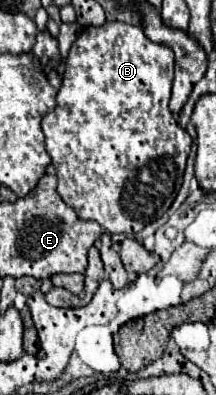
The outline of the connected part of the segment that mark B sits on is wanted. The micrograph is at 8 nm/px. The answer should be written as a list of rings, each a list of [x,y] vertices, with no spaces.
[[[105,23],[101,27],[85,27],[79,31],[75,43],[71,45],[69,57],[67,57],[67,65],[65,65],[65,75],[63,75],[63,83],[61,89],[57,93],[57,107],[47,113],[41,121],[43,133],[45,133],[45,149],[53,159],[53,165],[57,169],[57,193],[61,195],[61,199],[71,205],[77,215],[81,219],[93,219],[97,221],[103,231],[107,233],[127,233],[133,235],[137,231],[141,231],[147,223],[159,219],[173,203],[173,199],[177,197],[181,183],[183,183],[183,171],[185,171],[185,161],[189,157],[191,151],[191,135],[179,127],[179,123],[175,121],[171,109],[169,109],[169,99],[171,99],[171,83],[173,83],[173,51],[169,45],[163,43],[155,43],[151,39],[145,37],[145,33],[141,31],[141,27],[137,25],[127,25],[127,23]]]

